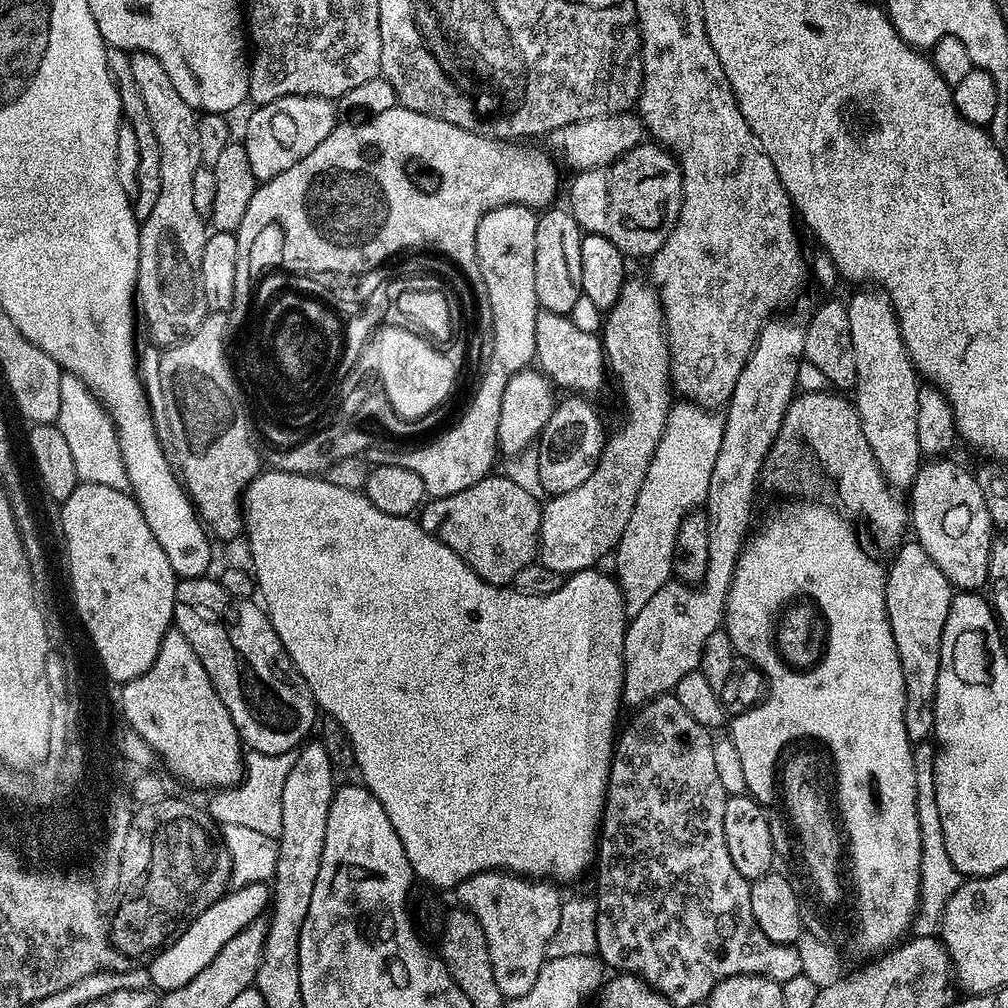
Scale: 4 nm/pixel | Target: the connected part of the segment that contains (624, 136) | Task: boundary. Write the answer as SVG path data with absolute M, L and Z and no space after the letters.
M631 111L614 112L607 116L591 116L589 120L580 120L577 124L555 128L553 132L547 133L546 148L565 169L572 168L573 173L578 173L613 164L619 156L641 143L645 136L644 125L640 123L639 115Z

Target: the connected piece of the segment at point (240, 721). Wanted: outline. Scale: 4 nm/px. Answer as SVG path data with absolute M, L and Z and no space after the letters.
M184 578L177 583L176 605L172 611L175 631L186 637L194 654L200 656L218 698L222 698L226 710L230 710L241 741L251 751L282 755L299 749L309 739L308 731L315 726L318 713L306 678L302 678L298 666L294 666L290 654L286 654L267 611L255 599L234 600L220 583L208 579Z

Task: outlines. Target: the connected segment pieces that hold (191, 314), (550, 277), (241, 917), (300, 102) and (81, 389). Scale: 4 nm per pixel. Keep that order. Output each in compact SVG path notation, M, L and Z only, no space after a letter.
M134 52L130 55L130 66L134 69L134 82L138 82L138 90L142 93L142 99L146 101L146 110L150 110L150 123L154 126L154 138L158 138L158 154L162 158L162 190L158 190L158 203L154 205L154 210L150 210L150 218L146 218L140 224L140 253L138 254L138 278L136 279L136 300L138 301L138 312L148 323L148 332L153 336L155 343L160 346L171 346L180 343L188 336L193 336L198 330L198 326L202 326L204 319L208 317L210 311L206 302L206 290L202 290L202 250L206 250L206 242L210 235L209 225L206 223L205 217L198 214L197 208L194 207L194 174L202 167L200 163L200 151L198 150L198 113L182 99L182 94L178 94L178 90L174 90L174 82L170 82L170 78L166 74L166 70L162 67L162 62L158 62L158 58L154 58L145 52Z
M549 207L536 217L534 234L534 294L536 303L545 312L569 315L574 302L582 295L582 229L567 207Z
M267 883L242 884L225 892L206 911L198 914L198 918L190 922L190 926L181 936L177 936L167 948L161 948L147 961L146 969L148 968L148 976L152 979L151 987L167 990L186 986L190 978L202 974L202 970L206 970L206 966L214 962L214 954L218 954L218 950L222 950L222 946L226 946L226 942L234 938L234 934L238 934L247 924L261 919L269 904L270 888Z
M287 96L278 98L269 104L262 104L251 109L252 117L248 120L248 125L244 128L242 143L246 150L246 158L250 158L250 170L254 170L254 178L258 182L278 178L282 170L290 170L294 162L302 162L318 142L323 142L338 123L338 108L333 101L321 96Z
M64 372L60 381L62 406L58 406L55 425L60 428L67 445L70 446L78 480L86 484L110 486L114 490L128 492L128 475L122 462L120 438L108 409L74 374Z

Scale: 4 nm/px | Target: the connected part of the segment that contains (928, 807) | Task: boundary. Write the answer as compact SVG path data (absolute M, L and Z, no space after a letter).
M918 758L915 762L916 805L918 806L919 834L922 838L922 866L920 867L920 906L913 920L912 932L915 936L933 936L939 931L940 916L960 886L964 877L950 860L942 835L942 822L938 813L937 795L934 794L932 765Z

